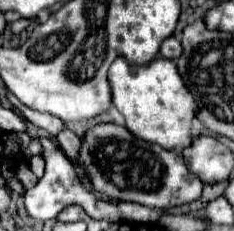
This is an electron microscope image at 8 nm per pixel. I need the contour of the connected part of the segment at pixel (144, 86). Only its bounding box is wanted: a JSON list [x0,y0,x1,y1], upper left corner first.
[108,58,198,152]

